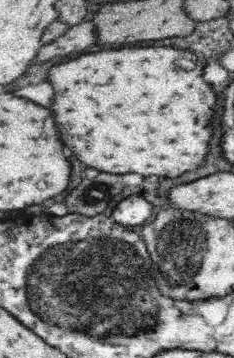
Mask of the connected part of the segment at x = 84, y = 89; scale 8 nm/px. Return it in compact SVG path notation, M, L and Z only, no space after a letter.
M157 46L81 54L79 58L55 64L49 70L49 84L53 88L49 110L53 114L57 136L61 144L85 166L109 174L155 174L177 178L181 172L197 168L207 152L213 104L217 106L217 98L201 80L201 64L195 62L193 52Z

